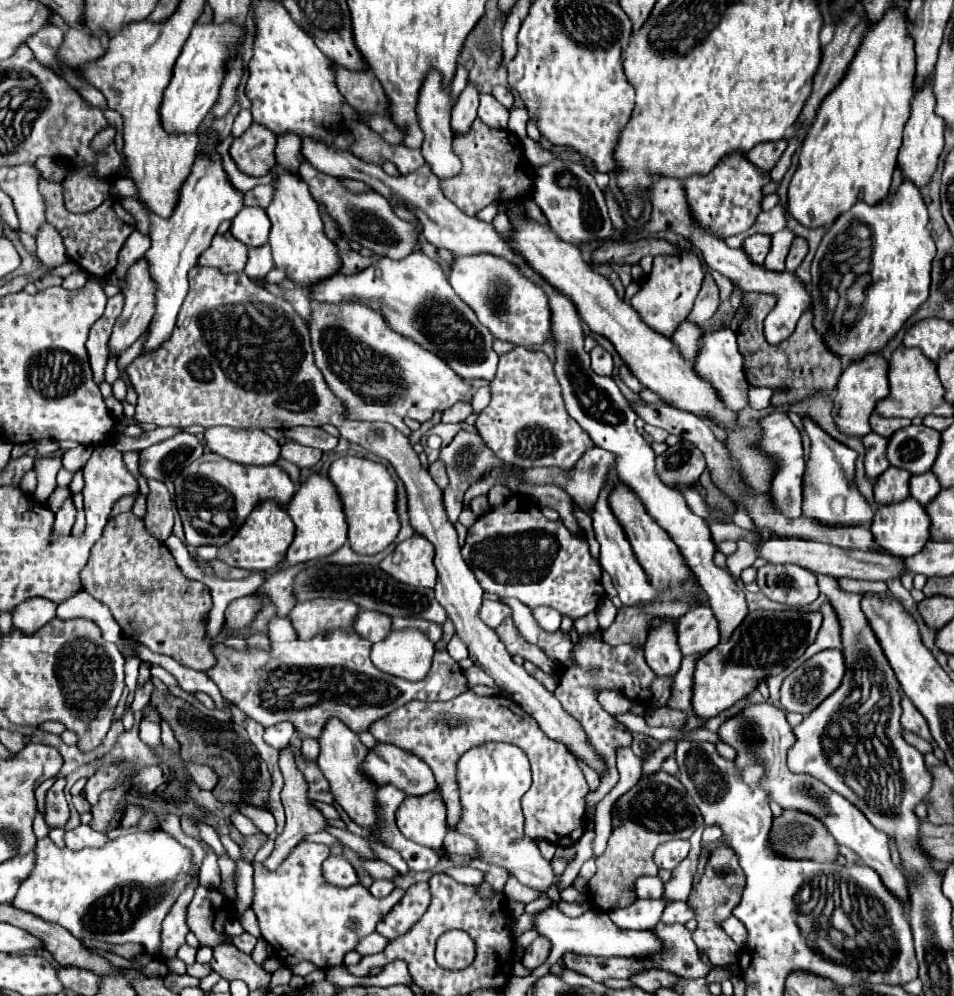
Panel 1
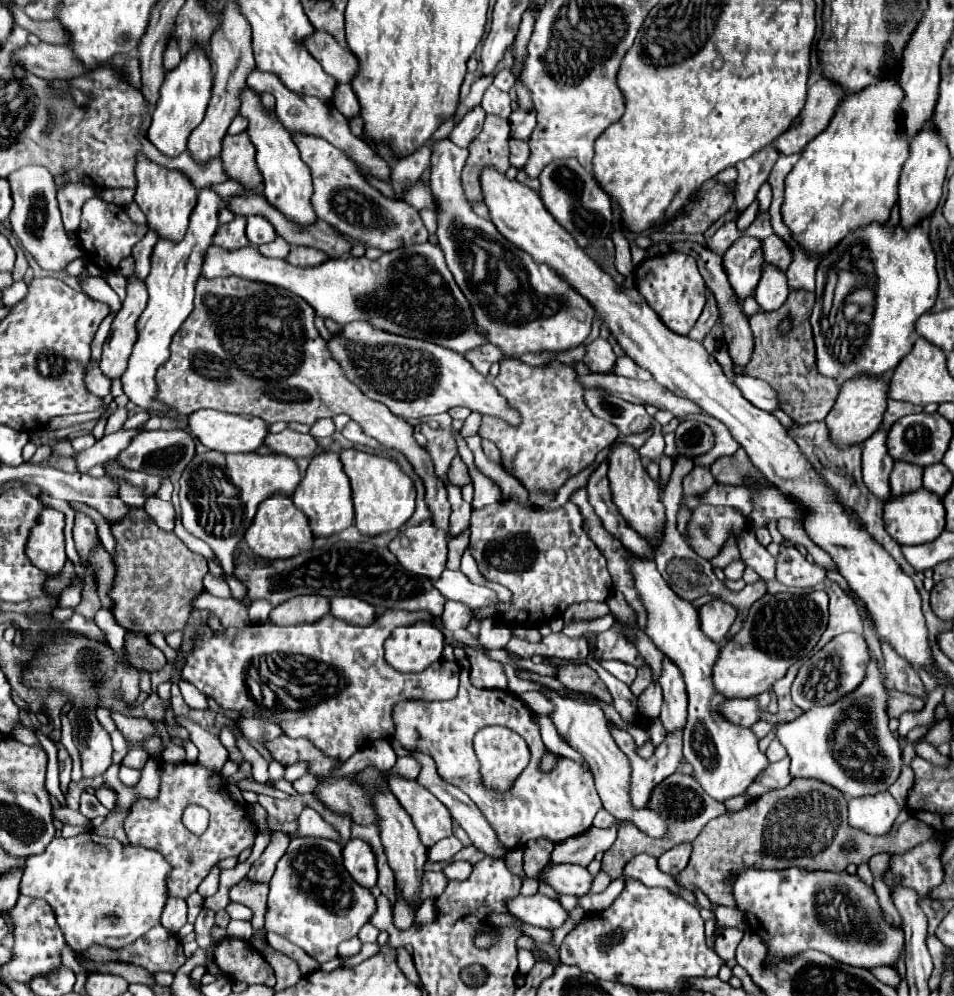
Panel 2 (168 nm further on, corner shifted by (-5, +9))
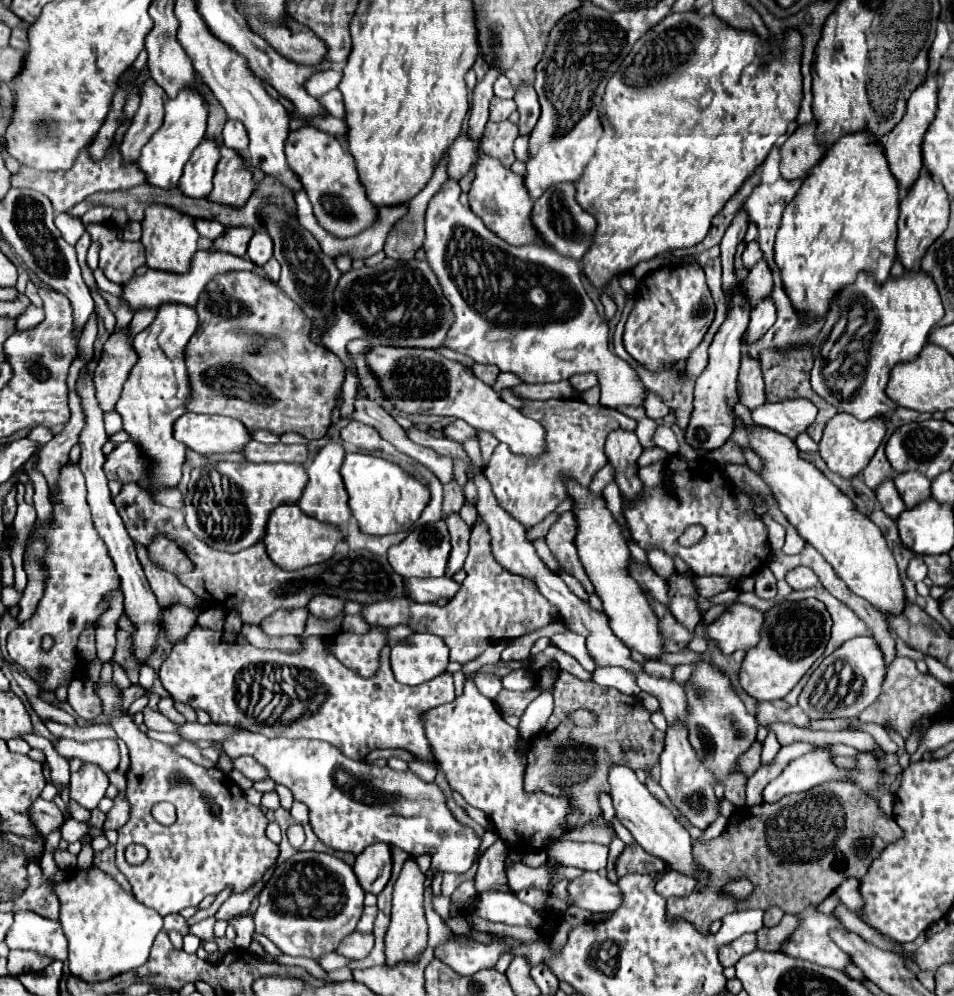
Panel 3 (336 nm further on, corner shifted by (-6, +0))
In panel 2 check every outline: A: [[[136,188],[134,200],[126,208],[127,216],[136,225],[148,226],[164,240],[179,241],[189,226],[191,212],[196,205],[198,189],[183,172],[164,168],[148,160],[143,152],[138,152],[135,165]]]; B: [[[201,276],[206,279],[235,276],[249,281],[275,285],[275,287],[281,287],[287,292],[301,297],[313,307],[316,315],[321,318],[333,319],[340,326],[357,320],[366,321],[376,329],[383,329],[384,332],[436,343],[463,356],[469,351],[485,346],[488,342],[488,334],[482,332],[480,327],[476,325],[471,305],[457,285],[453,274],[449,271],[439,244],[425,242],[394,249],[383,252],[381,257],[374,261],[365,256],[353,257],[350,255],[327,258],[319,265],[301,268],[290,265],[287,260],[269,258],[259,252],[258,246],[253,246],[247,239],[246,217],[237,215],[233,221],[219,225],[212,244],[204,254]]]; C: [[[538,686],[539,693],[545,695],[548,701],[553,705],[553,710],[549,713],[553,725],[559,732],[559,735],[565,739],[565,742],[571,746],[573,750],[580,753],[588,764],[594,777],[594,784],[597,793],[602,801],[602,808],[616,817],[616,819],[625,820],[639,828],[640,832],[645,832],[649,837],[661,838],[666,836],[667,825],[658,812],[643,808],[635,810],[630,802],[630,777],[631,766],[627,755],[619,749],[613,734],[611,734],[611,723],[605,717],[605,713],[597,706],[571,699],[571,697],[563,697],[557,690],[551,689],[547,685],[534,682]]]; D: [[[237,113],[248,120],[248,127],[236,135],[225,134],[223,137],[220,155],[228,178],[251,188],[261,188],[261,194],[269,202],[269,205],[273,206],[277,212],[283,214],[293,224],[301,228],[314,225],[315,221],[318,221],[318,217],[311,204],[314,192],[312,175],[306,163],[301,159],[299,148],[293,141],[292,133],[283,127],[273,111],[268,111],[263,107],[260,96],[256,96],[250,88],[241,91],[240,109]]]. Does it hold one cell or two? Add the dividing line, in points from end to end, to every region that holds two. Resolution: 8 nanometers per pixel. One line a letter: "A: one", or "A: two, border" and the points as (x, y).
A: two, border (134, 199), (146, 218), (147, 225)
B: two, border (211, 244), (231, 250), (250, 244)
C: one
D: two, border (246, 130), (247, 136), (255, 149), (255, 164), (263, 180), (261, 187)

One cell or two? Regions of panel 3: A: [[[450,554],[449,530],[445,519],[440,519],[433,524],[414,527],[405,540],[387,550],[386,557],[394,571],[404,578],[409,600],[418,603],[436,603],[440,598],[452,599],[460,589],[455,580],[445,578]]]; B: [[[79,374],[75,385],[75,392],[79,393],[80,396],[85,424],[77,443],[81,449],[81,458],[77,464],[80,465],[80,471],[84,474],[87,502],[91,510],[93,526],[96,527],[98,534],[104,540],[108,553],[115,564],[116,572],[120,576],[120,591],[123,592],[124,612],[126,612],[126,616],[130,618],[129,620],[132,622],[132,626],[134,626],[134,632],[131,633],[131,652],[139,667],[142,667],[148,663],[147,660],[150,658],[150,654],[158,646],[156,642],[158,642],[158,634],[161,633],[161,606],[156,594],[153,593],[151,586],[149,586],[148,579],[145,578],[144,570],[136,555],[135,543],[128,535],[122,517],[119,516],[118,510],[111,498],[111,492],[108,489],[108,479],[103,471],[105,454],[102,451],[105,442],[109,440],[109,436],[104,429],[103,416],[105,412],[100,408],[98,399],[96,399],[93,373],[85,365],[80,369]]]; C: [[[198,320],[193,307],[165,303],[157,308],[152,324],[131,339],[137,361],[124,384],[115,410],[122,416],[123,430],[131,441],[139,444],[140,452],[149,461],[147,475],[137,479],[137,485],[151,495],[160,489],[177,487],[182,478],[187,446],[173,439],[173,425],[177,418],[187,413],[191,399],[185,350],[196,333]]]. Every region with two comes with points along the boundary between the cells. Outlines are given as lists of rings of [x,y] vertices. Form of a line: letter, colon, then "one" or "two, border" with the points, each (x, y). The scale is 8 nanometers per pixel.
A: two, border (444, 577), (423, 578), (413, 576), (404, 578)
B: one
C: one

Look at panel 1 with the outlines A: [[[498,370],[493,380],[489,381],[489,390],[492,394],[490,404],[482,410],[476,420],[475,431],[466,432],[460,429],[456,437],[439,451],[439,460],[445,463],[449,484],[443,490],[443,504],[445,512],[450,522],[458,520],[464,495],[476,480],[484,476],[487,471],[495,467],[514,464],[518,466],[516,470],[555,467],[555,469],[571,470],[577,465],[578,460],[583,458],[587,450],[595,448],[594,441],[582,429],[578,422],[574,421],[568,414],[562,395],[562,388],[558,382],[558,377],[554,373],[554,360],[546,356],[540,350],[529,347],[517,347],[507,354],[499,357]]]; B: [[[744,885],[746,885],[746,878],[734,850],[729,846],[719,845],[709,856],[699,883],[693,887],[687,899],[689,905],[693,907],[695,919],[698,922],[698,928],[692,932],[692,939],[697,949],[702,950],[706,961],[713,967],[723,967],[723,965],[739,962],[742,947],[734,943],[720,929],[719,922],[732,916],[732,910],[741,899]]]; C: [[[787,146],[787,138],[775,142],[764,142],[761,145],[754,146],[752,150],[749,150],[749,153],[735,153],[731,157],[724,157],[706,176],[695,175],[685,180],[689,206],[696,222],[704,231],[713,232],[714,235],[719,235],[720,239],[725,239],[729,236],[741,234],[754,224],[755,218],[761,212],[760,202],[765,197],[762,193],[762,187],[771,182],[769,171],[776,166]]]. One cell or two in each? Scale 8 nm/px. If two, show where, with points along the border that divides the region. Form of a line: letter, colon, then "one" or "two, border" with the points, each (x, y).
A: two, border (475, 431), (488, 448), (504, 465)
B: one
C: two, border (745, 153), (745, 157), (756, 167), (768, 173)

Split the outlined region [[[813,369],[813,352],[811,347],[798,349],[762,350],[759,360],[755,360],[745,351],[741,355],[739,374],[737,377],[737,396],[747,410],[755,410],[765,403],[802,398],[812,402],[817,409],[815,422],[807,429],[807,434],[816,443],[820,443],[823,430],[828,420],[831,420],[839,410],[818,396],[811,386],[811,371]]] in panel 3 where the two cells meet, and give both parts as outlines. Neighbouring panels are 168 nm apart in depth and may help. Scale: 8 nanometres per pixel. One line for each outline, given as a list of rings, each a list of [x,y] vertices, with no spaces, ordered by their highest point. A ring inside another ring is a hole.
[[[804,346],[798,349],[787,350],[762,350],[759,359],[763,380],[765,383],[765,396],[767,403],[776,403],[776,401],[793,400],[802,398],[812,402],[817,409],[815,422],[807,429],[807,434],[816,443],[820,443],[823,430],[828,420],[831,420],[839,410],[825,402],[818,396],[811,386],[811,371],[813,369],[813,352],[811,347]]]
[[[745,351],[741,355],[737,377],[737,396],[740,403],[750,411],[767,403],[760,362],[753,359]]]

